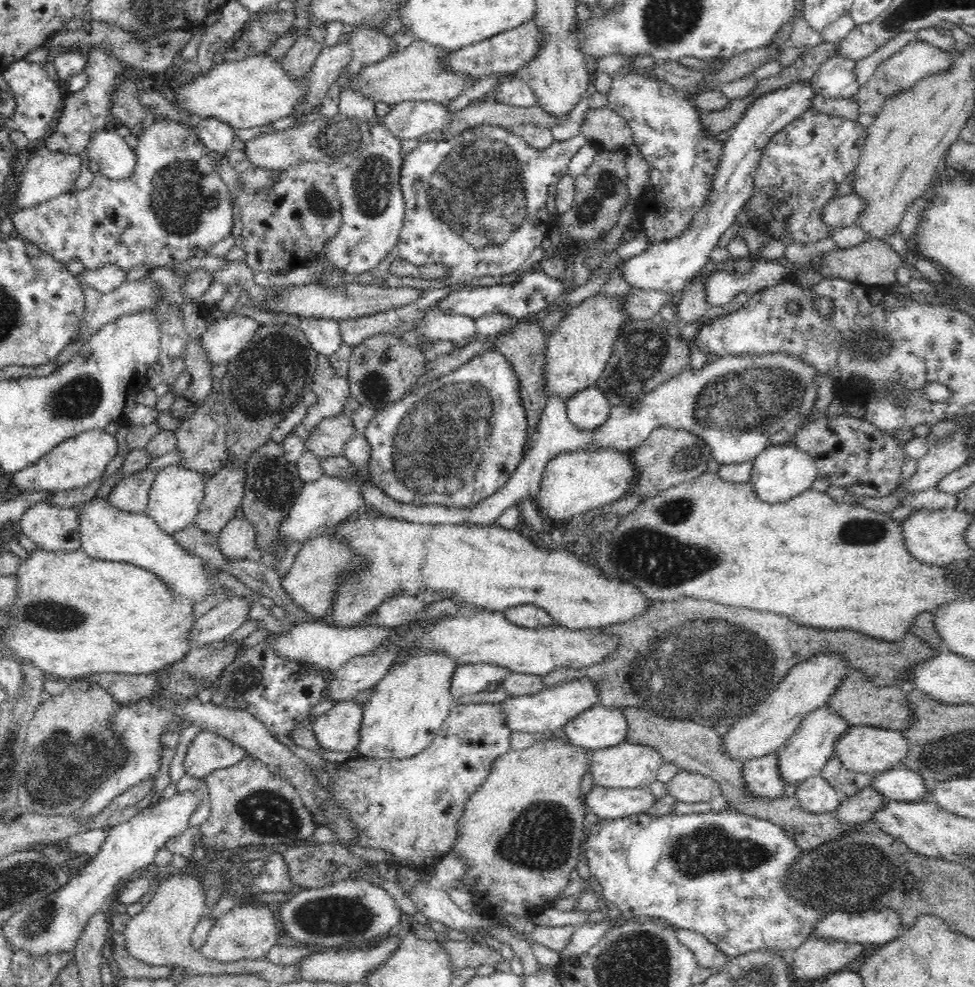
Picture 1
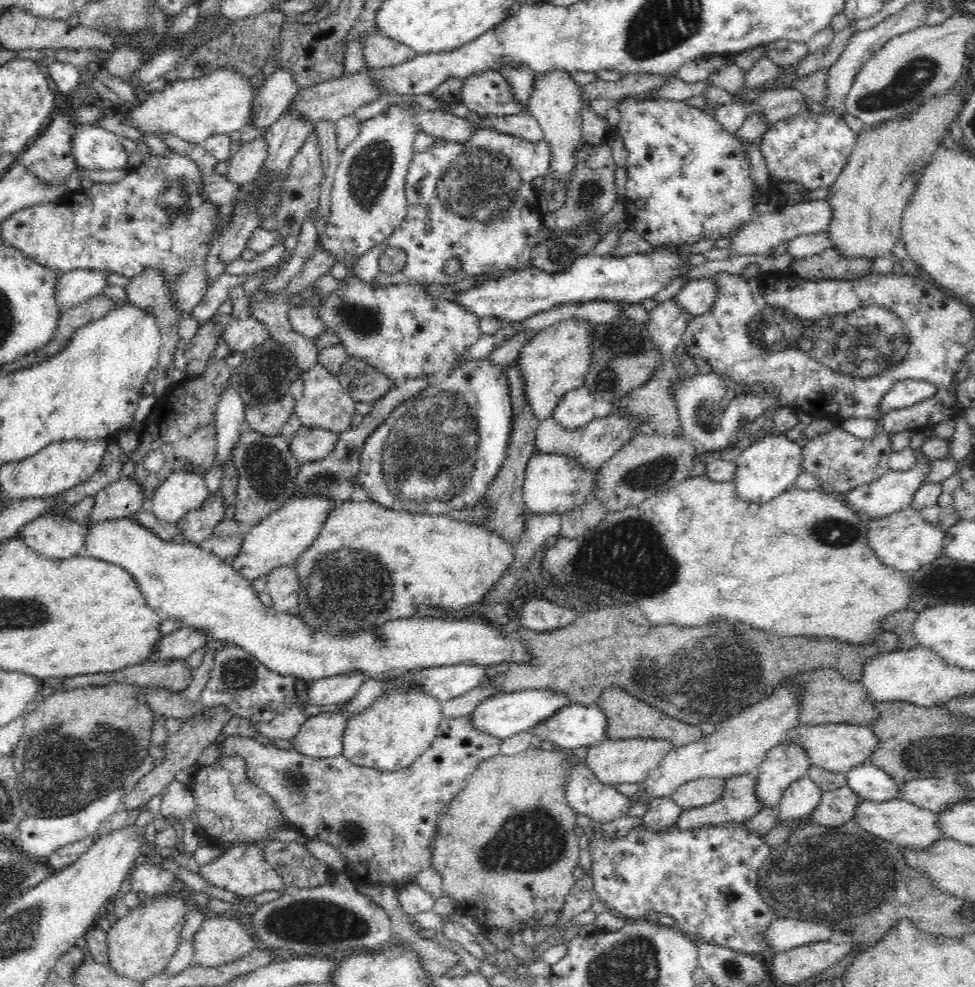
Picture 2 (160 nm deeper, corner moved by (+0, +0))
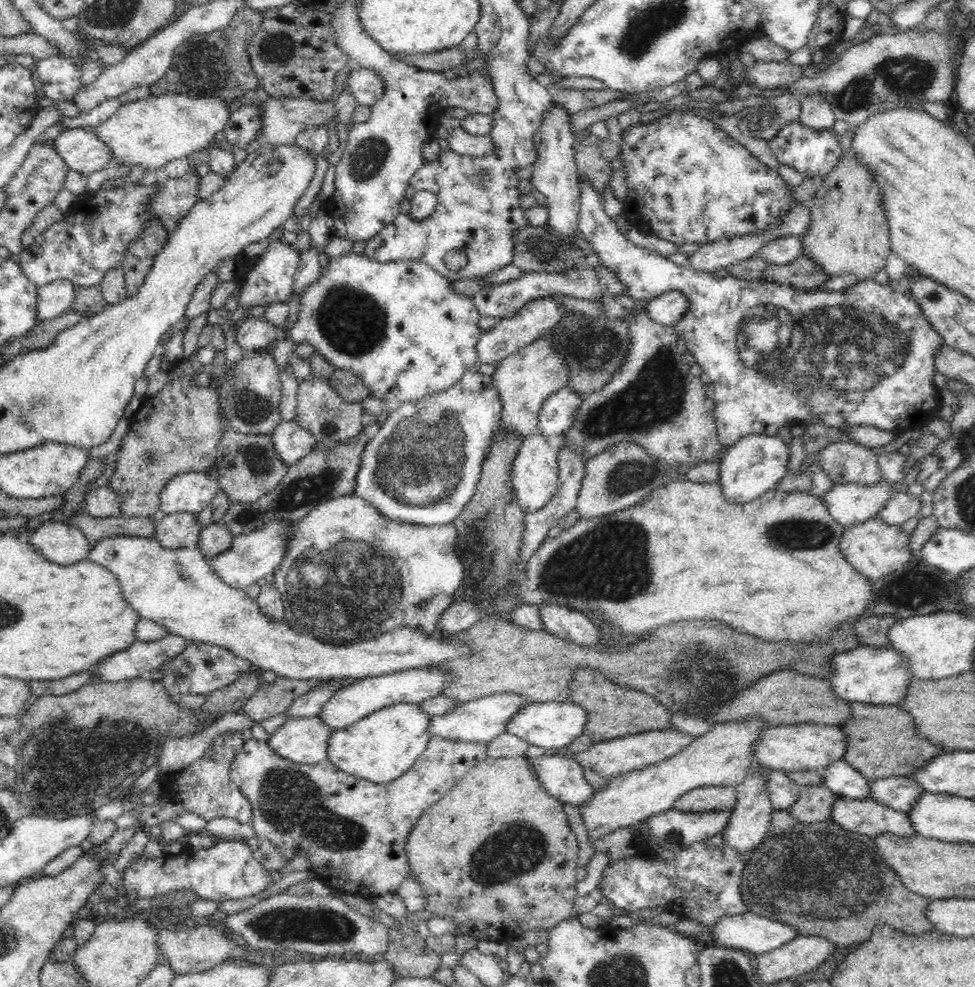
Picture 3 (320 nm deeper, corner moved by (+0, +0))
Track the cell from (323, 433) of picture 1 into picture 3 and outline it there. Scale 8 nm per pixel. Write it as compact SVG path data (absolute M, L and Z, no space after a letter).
M295 420L280 421L270 435L276 454L285 464L296 464L313 451L315 438Z

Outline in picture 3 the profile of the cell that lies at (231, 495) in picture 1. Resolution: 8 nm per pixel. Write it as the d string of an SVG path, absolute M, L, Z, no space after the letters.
M198 513L159 514L155 522L156 534L152 539L168 549L197 547L202 532L197 516Z

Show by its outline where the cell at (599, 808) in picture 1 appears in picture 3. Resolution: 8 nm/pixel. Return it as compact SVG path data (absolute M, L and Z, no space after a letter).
M570 754L529 757L529 766L542 788L561 803L578 807L592 796L594 789L584 779L581 764Z

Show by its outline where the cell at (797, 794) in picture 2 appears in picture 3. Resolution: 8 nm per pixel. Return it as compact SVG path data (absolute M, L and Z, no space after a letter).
M770 769L765 778L765 789L769 792L772 806L778 811L788 810L798 798L800 784L790 780L786 771Z

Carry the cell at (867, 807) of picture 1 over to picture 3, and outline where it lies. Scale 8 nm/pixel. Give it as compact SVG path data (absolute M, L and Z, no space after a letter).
M800 785L798 798L788 808L788 813L800 823L830 821L832 805L840 798L839 794L822 785Z

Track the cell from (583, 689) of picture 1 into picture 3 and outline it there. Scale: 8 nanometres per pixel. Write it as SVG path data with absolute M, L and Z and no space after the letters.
M496 693L487 697L460 703L455 709L441 715L433 716L429 722L429 735L431 738L449 738L450 740L465 740L466 742L486 742L506 732L510 719L523 709L526 703L532 700L521 694Z

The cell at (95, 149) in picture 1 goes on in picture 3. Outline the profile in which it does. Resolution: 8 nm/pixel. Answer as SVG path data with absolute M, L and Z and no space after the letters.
M82 127L62 132L53 141L53 145L69 166L69 170L89 175L112 164L111 150L94 135L94 132L86 132Z

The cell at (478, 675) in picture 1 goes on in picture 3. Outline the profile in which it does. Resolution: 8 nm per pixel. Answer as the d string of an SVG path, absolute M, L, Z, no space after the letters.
M412 669L400 671L383 676L368 677L358 680L350 686L338 689L321 710L319 717L330 728L340 730L352 726L362 717L372 714L377 710L392 706L400 702L417 704L423 700L437 697L442 689L452 684L452 677L436 669Z

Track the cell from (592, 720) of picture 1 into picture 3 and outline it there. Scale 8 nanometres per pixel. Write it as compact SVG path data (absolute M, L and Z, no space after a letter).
M532 702L526 703L523 709L520 709L514 717L510 719L506 730L518 738L539 746L544 749L558 749L569 744L578 736L583 734L586 723L588 722L588 713L581 706L574 702Z

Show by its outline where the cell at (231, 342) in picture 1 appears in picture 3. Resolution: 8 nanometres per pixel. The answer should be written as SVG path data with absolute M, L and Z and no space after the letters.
M264 316L250 317L236 328L238 345L244 352L266 348L277 340L277 327Z

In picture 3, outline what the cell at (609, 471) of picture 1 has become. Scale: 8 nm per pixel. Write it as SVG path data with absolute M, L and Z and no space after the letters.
M540 432L529 434L523 438L517 457L511 466L511 475L515 495L519 505L527 514L544 508L556 494L558 478L557 451L550 446L548 440Z

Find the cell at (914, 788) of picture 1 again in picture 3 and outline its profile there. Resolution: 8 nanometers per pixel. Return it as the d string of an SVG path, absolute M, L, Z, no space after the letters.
M842 759L831 762L821 770L821 775L823 785L840 797L863 799L870 796L871 781Z

